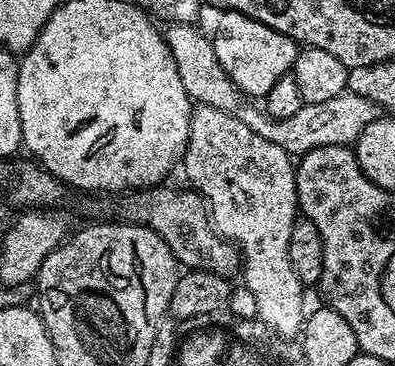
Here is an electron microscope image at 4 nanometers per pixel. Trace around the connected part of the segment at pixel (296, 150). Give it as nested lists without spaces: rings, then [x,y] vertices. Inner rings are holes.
[[[170,23],[163,31],[165,44],[171,49],[171,57],[175,57],[175,69],[179,69],[179,81],[183,81],[183,89],[187,89],[190,100],[202,107],[214,107],[223,113],[231,113],[231,117],[243,121],[247,129],[259,133],[259,137],[267,137],[267,141],[282,147],[290,157],[303,156],[323,145],[350,146],[357,142],[359,133],[363,133],[371,121],[379,118],[376,103],[348,89],[339,97],[331,97],[331,101],[306,103],[292,117],[271,117],[264,106],[244,95],[239,85],[231,81],[223,65],[219,65],[219,57],[215,57],[212,38],[206,32],[204,35],[199,28],[191,23]]]

